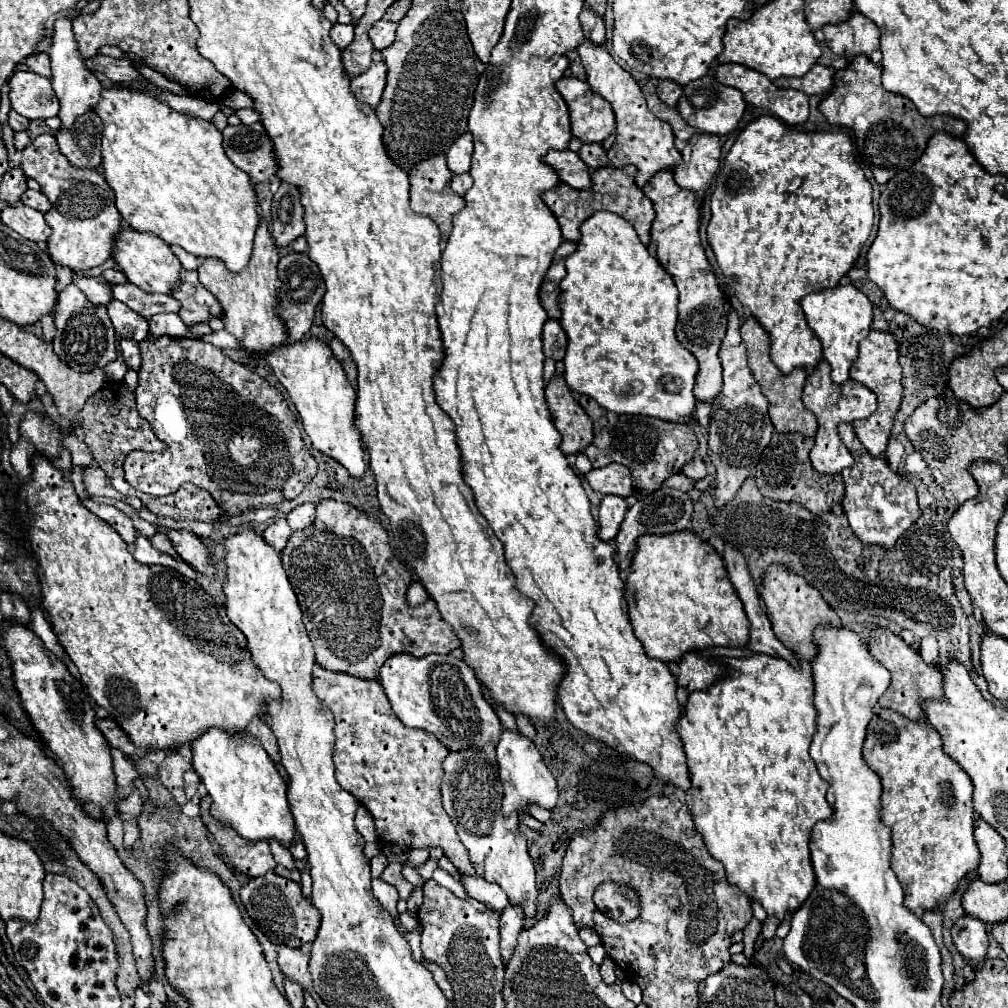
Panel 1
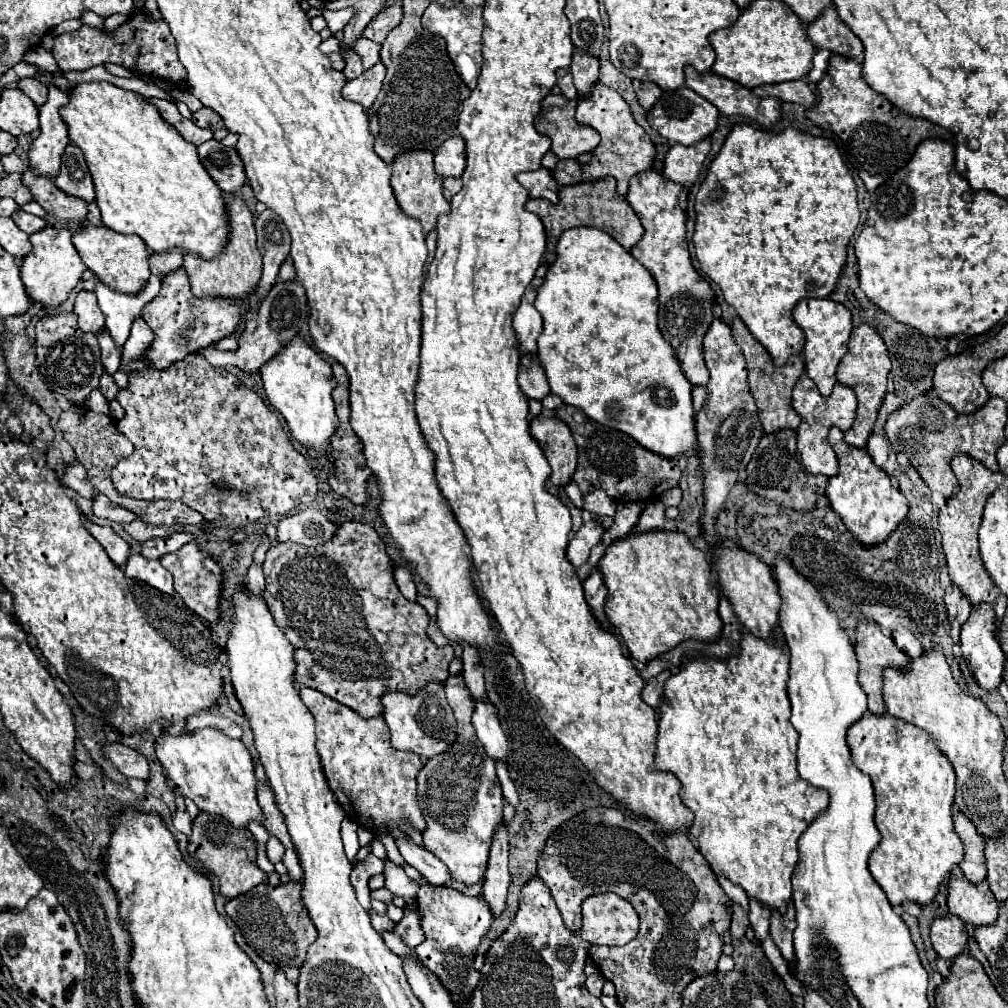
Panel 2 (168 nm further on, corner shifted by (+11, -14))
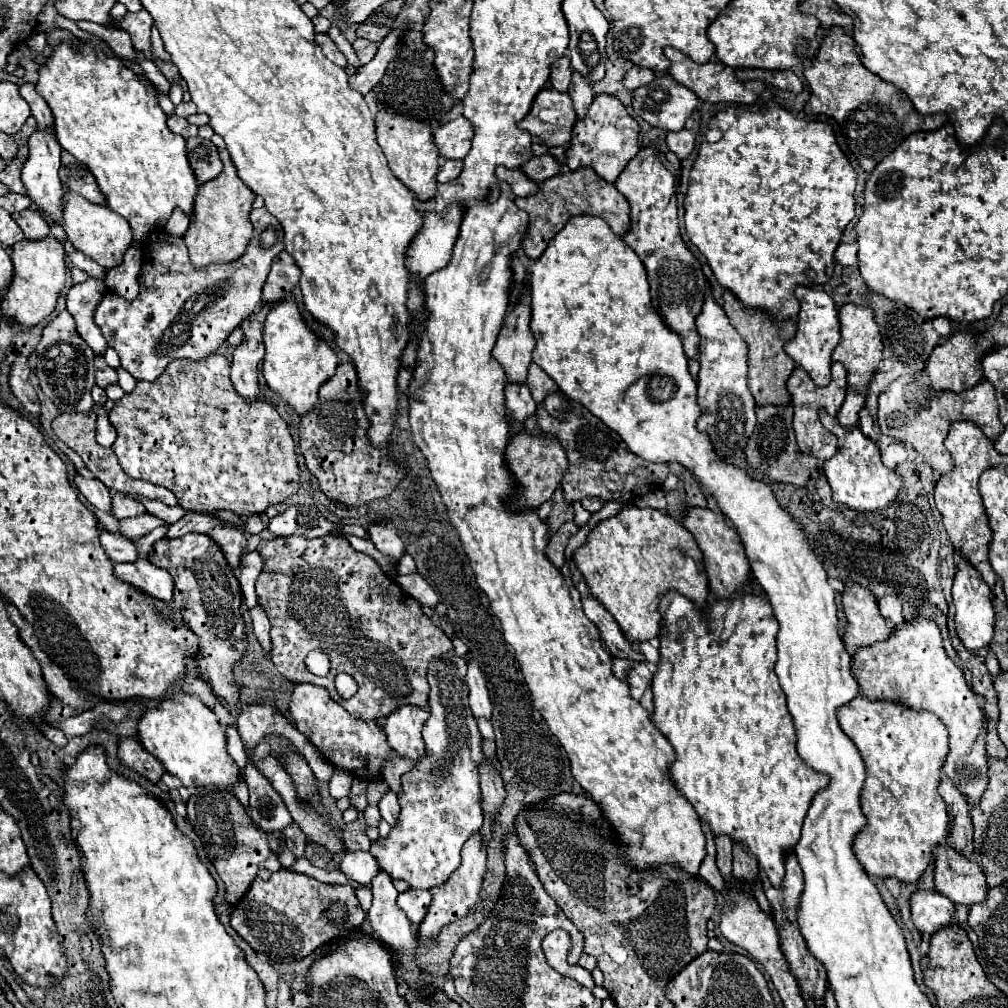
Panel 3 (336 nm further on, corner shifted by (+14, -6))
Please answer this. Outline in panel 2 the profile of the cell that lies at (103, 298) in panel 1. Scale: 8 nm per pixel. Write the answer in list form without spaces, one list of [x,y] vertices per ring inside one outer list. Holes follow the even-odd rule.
[[[80,290],[74,302],[74,312],[78,314],[78,326],[84,332],[100,332],[104,328],[104,314],[98,308],[96,294]]]

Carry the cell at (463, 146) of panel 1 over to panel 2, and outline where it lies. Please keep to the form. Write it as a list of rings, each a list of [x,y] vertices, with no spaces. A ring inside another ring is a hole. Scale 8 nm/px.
[[[454,136],[446,140],[434,154],[434,164],[436,164],[436,174],[442,178],[454,176],[460,178],[466,166],[466,150],[464,150],[464,140],[460,136]]]

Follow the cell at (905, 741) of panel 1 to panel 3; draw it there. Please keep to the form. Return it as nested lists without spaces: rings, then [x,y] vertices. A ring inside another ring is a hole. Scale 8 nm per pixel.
[[[865,696],[853,698],[853,702],[837,710],[837,720],[841,730],[855,742],[863,762],[865,762],[865,782],[861,790],[861,808],[867,818],[867,826],[861,828],[853,842],[853,852],[869,878],[889,878],[895,876],[901,882],[915,882],[927,868],[931,850],[943,842],[949,834],[949,814],[943,798],[937,792],[939,770],[945,762],[949,750],[947,730],[941,718],[927,710],[913,710],[901,702],[871,700]]]

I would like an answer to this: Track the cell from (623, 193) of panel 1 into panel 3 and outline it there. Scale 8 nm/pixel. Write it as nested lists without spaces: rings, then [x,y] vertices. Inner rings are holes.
[[[579,168],[575,172],[557,174],[541,182],[535,194],[525,198],[515,198],[515,204],[529,214],[529,226],[521,242],[521,248],[531,260],[539,258],[547,248],[549,240],[565,226],[565,222],[571,216],[577,214],[591,214],[603,218],[617,236],[623,236],[629,230],[629,202],[625,200],[625,196],[619,194],[615,184],[609,184],[603,178],[599,178],[593,168]]]

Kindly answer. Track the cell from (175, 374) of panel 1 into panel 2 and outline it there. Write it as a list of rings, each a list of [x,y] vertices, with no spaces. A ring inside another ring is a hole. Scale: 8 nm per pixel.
[[[188,354],[188,358],[168,366],[168,370],[146,368],[146,370],[130,372],[128,386],[122,388],[116,398],[124,408],[124,418],[118,420],[116,428],[134,444],[134,454],[120,460],[116,464],[116,468],[112,470],[112,482],[122,496],[134,498],[134,500],[158,500],[158,498],[160,500],[180,500],[180,502],[188,504],[192,510],[200,512],[204,516],[204,520],[210,522],[214,528],[234,528],[234,530],[238,530],[238,528],[242,528],[250,522],[256,522],[260,518],[272,518],[272,516],[278,516],[278,514],[288,514],[290,510],[314,500],[314,496],[316,496],[316,476],[314,476],[308,460],[290,444],[290,440],[288,440],[286,432],[282,430],[282,424],[276,418],[276,414],[270,412],[268,406],[264,404],[264,400],[254,390],[246,388],[234,374],[226,372],[224,368],[210,366],[200,354]]]

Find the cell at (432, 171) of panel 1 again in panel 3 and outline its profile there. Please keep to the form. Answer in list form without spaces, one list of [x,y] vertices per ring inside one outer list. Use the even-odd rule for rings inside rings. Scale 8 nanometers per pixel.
[[[377,106],[377,142],[389,162],[391,172],[411,190],[419,200],[429,200],[437,192],[435,174],[439,170],[439,152],[433,144],[433,134],[429,124],[417,122],[415,118],[405,118],[405,114],[393,114],[393,110],[381,110]]]

